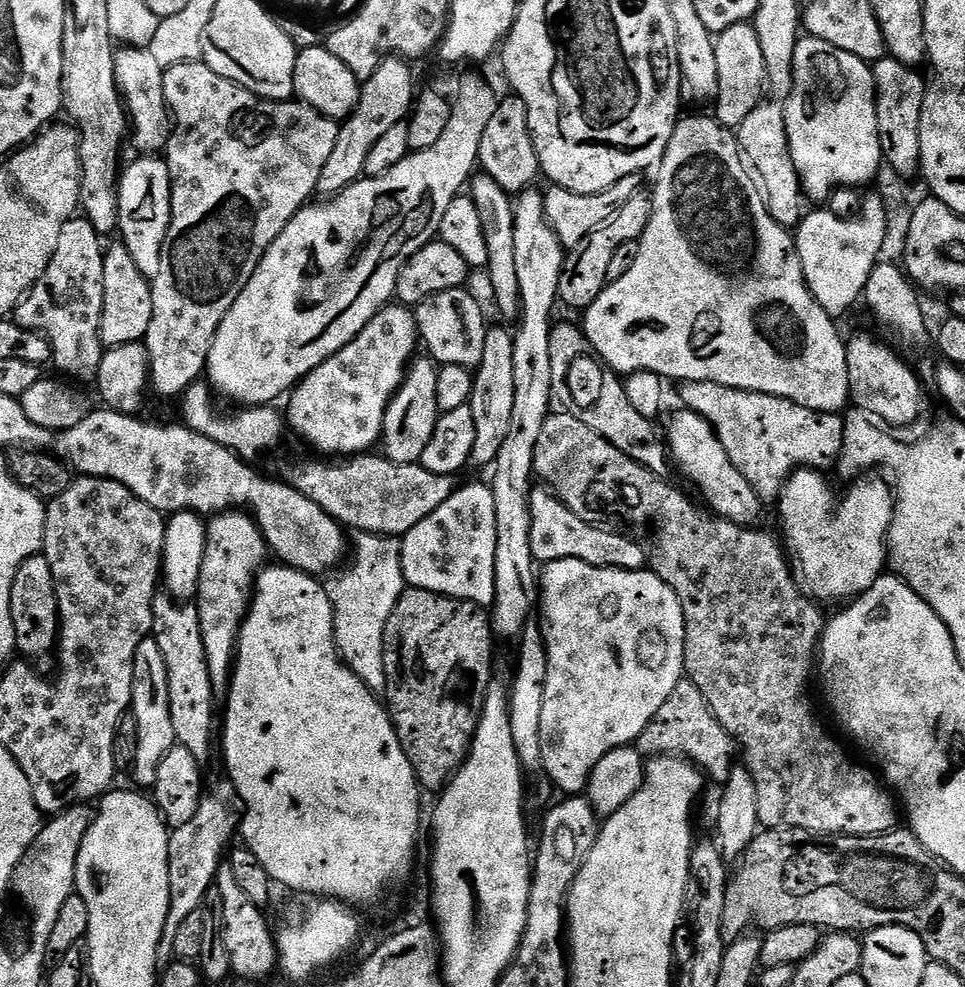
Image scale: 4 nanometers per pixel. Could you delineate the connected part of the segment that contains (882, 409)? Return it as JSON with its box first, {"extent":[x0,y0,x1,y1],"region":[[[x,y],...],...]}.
{"extent":[846,336,924,428],"region":[[[872,336],[849,339],[846,344],[846,370],[850,374],[851,403],[857,404],[861,413],[885,425],[893,424],[896,428],[916,424],[923,418],[924,388],[920,385],[915,370],[882,341],[875,340]]]}

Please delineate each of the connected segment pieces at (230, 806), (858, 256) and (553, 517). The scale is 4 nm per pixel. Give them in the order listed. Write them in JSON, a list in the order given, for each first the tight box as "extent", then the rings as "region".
[{"extent":[158,778,238,966],"region":[[[221,778],[216,785],[209,787],[205,791],[204,799],[198,806],[198,814],[186,822],[186,826],[175,829],[168,837],[168,865],[170,866],[170,910],[166,918],[166,926],[162,934],[162,942],[158,946],[158,962],[161,966],[167,966],[173,963],[172,943],[174,937],[178,934],[182,922],[190,918],[190,914],[201,911],[204,907],[204,900],[208,896],[208,891],[212,889],[216,882],[216,875],[220,865],[225,863],[226,849],[233,843],[232,835],[238,832],[238,797],[236,788],[232,781],[227,778]]]},{"extent":[795,194,886,318],"region":[[[877,194],[864,196],[858,214],[840,219],[829,210],[809,211],[795,229],[796,253],[804,271],[804,281],[810,294],[833,318],[841,318],[857,303],[861,303],[864,287],[882,256],[886,237],[886,210]]]},{"extent":[530,486,646,572],"region":[[[536,486],[530,496],[530,546],[532,556],[537,562],[565,560],[574,558],[596,568],[625,568],[631,572],[643,569],[646,564],[646,548],[619,536],[616,532],[607,532],[604,526],[588,524],[578,514],[574,514],[547,487]]]}]

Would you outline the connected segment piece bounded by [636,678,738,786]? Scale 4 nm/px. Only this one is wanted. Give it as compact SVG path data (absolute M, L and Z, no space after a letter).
M687 678L680 680L673 693L666 698L666 702L639 736L636 747L646 758L675 755L690 760L720 786L729 780L736 767L734 754L738 752L735 740L714 718L698 686L694 686L692 680Z

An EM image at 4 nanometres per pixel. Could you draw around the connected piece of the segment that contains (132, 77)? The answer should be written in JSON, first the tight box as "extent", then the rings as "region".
{"extent":[116,46,172,157],"region":[[[124,46],[116,53],[116,84],[126,101],[130,117],[130,144],[137,148],[141,157],[156,156],[167,149],[172,137],[172,112],[168,109],[164,93],[165,68],[158,66],[154,54],[147,48]]]}

